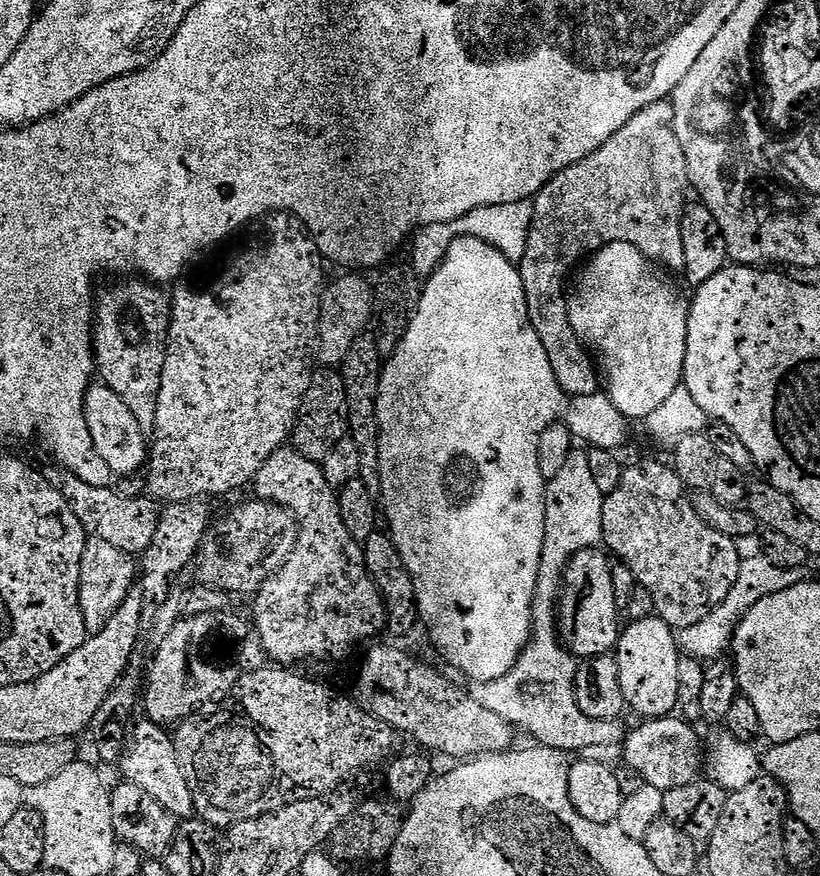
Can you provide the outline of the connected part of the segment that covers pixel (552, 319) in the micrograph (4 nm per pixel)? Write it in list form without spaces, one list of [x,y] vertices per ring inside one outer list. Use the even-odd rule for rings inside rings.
[[[518,264],[518,267],[520,276],[528,276],[528,290],[524,293],[526,319],[536,331],[543,355],[548,355],[545,356],[546,362],[554,370],[554,378],[565,397],[594,395],[601,391],[602,380],[598,369],[578,334],[574,334],[574,326],[570,326],[566,274],[556,272],[556,268],[540,268],[540,264],[536,264],[536,268],[532,268],[532,264]],[[556,276],[559,276],[559,280],[556,280]]]

